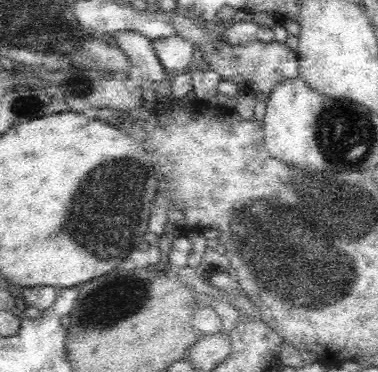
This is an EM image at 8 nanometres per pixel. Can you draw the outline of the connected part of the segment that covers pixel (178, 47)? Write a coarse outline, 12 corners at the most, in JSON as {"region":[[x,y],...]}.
{"region":[[180,35],[153,45],[172,77],[192,67],[194,44]]}

